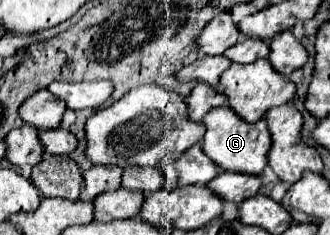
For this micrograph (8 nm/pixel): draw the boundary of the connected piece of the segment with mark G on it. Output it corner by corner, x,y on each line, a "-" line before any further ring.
215,108
205,118
201,118
201,124
205,126
205,136
201,142
201,150
209,156
209,160
227,172
239,172
239,174
261,174
267,166
267,152
271,146
271,136
267,132
265,118
255,124
243,122
237,114
233,114
231,108

